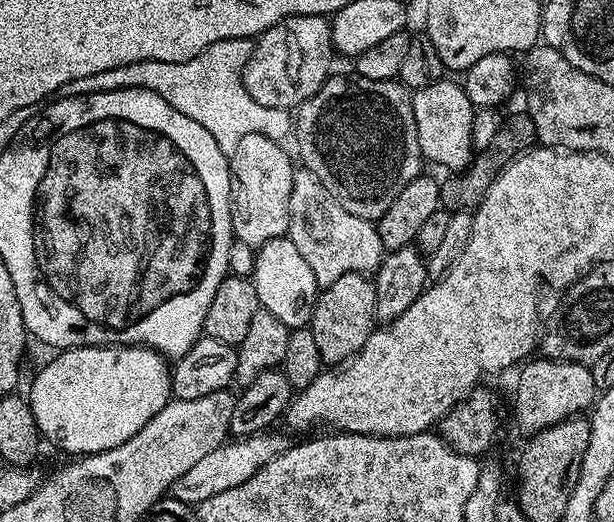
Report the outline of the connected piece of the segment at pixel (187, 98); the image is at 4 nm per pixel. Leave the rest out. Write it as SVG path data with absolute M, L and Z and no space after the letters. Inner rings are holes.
M252 38L225 39L213 43L208 49L201 51L201 55L188 61L181 63L142 61L141 63L129 63L125 67L113 67L113 71L101 71L101 75L89 75L85 79L79 79L79 85L65 83L67 89L63 89L63 93L73 93L76 97L85 97L88 93L104 93L114 89L148 89L161 95L161 99L165 99L165 103L169 103L169 107L177 107L177 111L181 111L181 115L189 115L189 119L201 123L201 127L205 127L205 131L209 131L209 135L213 135L213 139L217 139L217 147L221 147L221 151L228 155L237 147L237 143L241 143L241 139L245 139L245 135L256 133L280 143L286 142L286 137L288 140L293 133L292 114L286 109L261 107L261 103L257 103L251 98L249 91L245 91L243 68L247 65L247 60L251 58L252 48Z

